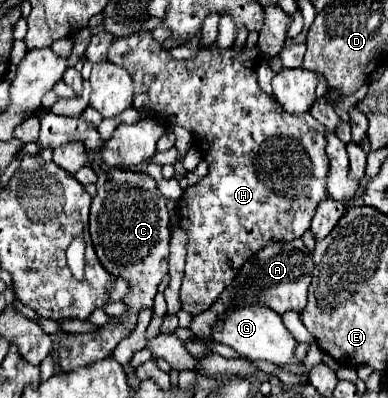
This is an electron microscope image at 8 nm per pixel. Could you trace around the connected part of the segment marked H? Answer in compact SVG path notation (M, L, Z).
M142 30L138 34L132 34L132 36L126 36L126 38L118 38L110 44L110 52L108 52L108 58L112 64L118 64L122 68L126 68L134 80L134 104L132 108L136 108L142 116L140 120L148 120L148 118L154 118L158 120L160 124L164 126L182 126L186 128L192 138L194 138L194 144L202 144L200 150L202 150L202 156L208 164L208 174L192 184L180 198L178 202L178 210L180 210L180 226L188 232L188 244L186 244L186 270L184 270L184 280L182 280L182 292L180 292L180 298L182 298L182 310L186 310L188 314L196 316L204 310L208 310L212 306L212 302L224 292L226 286L232 284L232 280L236 278L238 270L244 266L244 262L248 258L252 258L254 254L258 254L262 248L266 248L270 242L292 242L296 238L300 238L308 228L310 228L310 220L316 212L316 206L326 198L326 188L324 188L324 178L328 174L328 156L324 152L324 126L312 118L310 112L306 114L286 114L280 104L268 96L266 92L260 90L259 85L257 84L256 79L256 69L257 65L255 62L252 62L252 54L258 54L258 46L254 48L242 48L242 50L234 50L234 48L228 48L228 50L220 50L214 44L210 44L208 48L204 44L198 44L198 52L188 58L188 60L174 60L168 50L164 50L162 44L158 44L152 36L150 30Z

